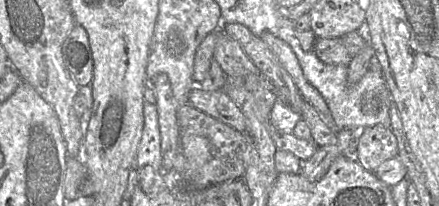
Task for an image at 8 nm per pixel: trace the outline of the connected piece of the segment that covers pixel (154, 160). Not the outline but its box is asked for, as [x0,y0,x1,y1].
[134,102,163,172]

